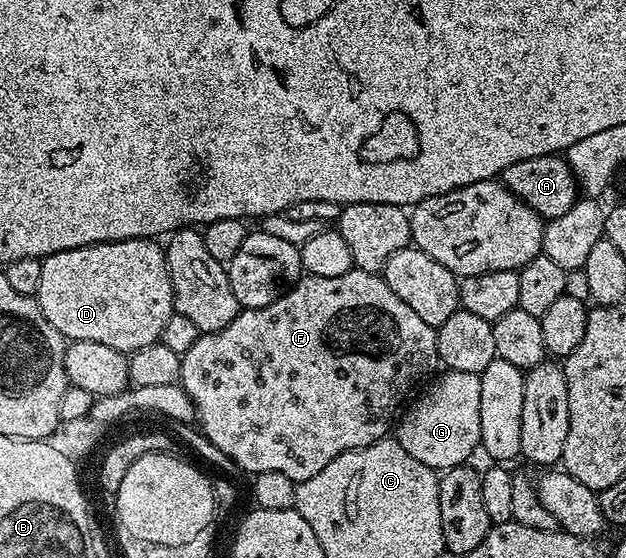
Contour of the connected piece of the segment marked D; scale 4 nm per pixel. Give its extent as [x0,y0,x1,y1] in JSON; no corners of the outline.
[36,238,175,354]

